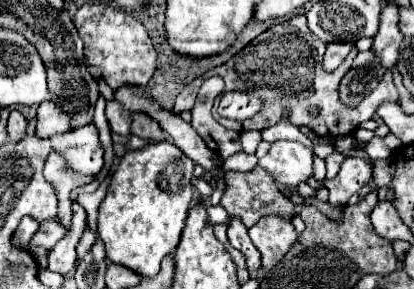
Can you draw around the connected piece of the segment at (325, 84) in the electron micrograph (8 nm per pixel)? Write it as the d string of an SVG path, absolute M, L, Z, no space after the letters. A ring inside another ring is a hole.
M294 16L284 24L276 24L272 28L268 28L266 32L262 32L258 38L254 38L250 44L246 44L236 56L232 56L226 64L216 66L212 70L208 70L206 74L202 74L200 78L196 78L194 82L190 82L176 98L174 104L174 112L180 114L184 110L190 110L194 106L196 94L200 84L210 78L210 76L222 76L226 82L226 92L228 90L240 90L240 92L250 92L250 94L258 94L262 100L266 100L266 120L252 120L252 124L256 124L256 128L242 128L242 122L238 120L228 120L218 116L218 122L226 128L236 128L240 130L264 130L268 126L274 126L282 120L284 110L288 112L288 120L296 126L302 128L306 126L308 130L312 130L318 138L340 138L340 136L348 136L354 134L354 130L370 120L376 110L378 104L382 104L382 100L390 100L390 102L398 102L398 90L392 84L392 74L390 70L384 72L382 80L378 82L378 86L374 88L374 92L370 96L366 96L366 100L358 106L358 108L344 108L338 102L338 80L346 74L346 70L350 70L354 58L358 56L358 48L354 46L352 52L346 56L346 60L334 70L334 72L324 72L320 62L322 62L322 54L324 54L326 44L320 42L310 28L306 26L306 16ZM310 106L318 106L322 112L318 118L310 118L308 116L308 108Z

